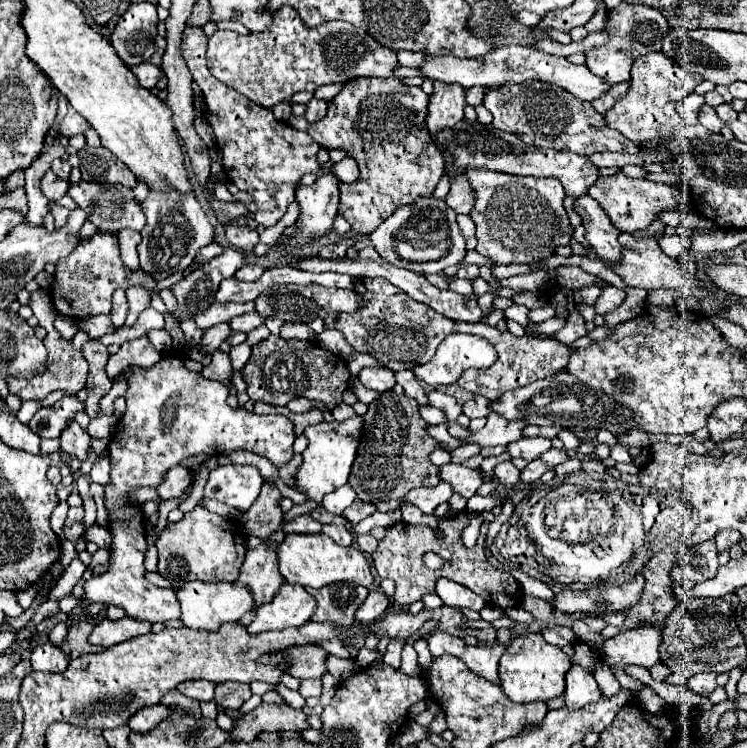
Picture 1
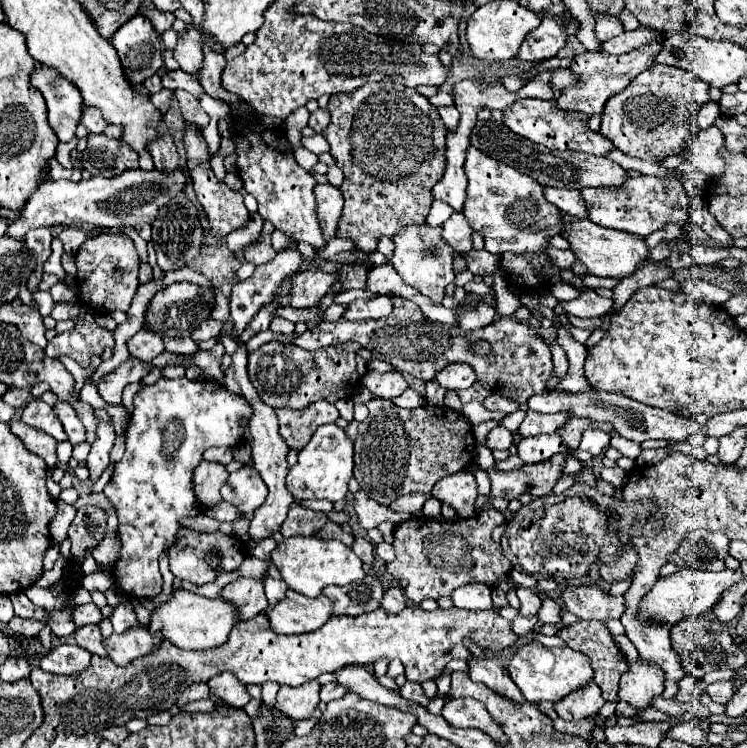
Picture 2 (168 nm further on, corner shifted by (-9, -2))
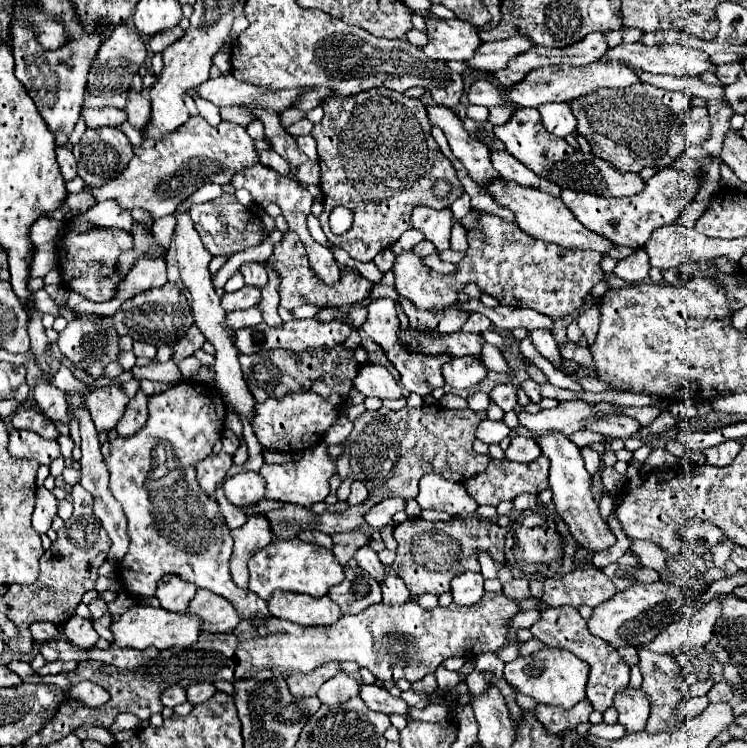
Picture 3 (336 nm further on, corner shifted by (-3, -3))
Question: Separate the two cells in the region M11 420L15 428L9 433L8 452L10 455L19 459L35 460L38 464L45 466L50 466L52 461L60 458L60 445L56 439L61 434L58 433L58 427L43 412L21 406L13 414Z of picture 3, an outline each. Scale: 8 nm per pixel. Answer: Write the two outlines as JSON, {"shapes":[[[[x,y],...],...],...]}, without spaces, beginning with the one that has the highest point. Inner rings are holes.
{"shapes":[[[[24,406],[18,408],[18,410],[12,416],[12,425],[18,430],[30,430],[40,434],[44,439],[57,441],[58,427],[50,421],[44,413],[35,411],[34,409],[27,409]]],[[[12,429],[9,433],[8,452],[13,457],[19,457],[19,459],[35,460],[40,465],[52,464],[56,458],[60,458],[60,445],[58,441],[52,441],[44,439],[40,434],[30,430],[18,430]]]]}

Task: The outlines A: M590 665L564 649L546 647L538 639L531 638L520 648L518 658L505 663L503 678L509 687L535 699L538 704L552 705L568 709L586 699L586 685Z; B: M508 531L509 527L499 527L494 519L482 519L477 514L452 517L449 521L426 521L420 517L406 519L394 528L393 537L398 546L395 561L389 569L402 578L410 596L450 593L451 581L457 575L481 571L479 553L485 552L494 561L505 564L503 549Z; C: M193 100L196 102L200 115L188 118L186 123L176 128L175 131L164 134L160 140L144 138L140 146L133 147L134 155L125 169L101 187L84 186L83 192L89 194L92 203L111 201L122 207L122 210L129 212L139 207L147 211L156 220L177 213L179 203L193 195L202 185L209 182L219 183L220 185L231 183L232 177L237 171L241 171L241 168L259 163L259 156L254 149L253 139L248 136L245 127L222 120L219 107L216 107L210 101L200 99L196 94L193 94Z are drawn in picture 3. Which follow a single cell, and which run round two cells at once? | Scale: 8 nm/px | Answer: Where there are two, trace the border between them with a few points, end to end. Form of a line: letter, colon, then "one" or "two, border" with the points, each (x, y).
A: two, border (548, 648), (540, 648), (530, 654), (518, 656)
B: one
C: two, border (200, 114), (211, 125), (222, 122)

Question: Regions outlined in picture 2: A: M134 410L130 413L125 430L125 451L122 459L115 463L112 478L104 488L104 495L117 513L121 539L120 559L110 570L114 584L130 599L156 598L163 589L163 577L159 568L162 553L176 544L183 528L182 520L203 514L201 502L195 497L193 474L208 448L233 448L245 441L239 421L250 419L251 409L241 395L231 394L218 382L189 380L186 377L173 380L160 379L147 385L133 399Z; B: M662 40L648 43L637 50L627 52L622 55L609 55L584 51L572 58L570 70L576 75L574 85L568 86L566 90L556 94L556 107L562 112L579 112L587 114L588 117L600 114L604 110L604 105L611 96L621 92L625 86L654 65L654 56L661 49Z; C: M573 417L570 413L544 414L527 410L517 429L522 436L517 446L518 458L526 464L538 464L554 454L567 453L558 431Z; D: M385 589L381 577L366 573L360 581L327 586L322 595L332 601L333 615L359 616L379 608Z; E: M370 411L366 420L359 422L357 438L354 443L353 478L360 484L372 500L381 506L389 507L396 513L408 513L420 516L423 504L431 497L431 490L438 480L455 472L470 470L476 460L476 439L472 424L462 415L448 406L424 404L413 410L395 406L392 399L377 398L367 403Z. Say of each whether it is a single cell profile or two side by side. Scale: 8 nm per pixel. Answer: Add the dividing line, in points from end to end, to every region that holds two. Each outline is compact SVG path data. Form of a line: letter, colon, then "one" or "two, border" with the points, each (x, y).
A: one
B: one
C: two, border (557, 433), (542, 433), (535, 436), (522, 437)
D: one
E: two, border (430, 494), (421, 492), (405, 493), (389, 506)

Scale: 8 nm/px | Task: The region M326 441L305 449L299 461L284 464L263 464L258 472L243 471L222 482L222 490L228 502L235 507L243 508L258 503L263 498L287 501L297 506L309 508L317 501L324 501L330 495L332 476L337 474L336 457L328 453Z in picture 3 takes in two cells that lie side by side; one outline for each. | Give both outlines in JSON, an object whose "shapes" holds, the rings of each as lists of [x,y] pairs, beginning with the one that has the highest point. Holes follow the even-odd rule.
{"shapes":[[[[326,441],[305,449],[299,461],[284,464],[263,464],[257,472],[265,480],[265,498],[271,500],[287,501],[297,506],[309,508],[317,501],[324,501],[330,495],[330,482],[332,476],[337,474],[336,457],[328,453]]],[[[243,471],[225,478],[222,490],[228,502],[243,508],[265,498],[265,480],[261,478],[260,473]]]]}

